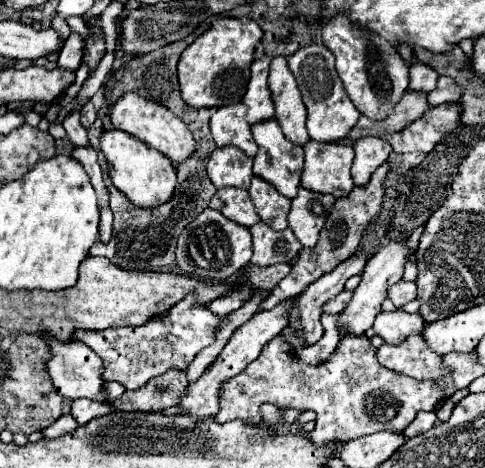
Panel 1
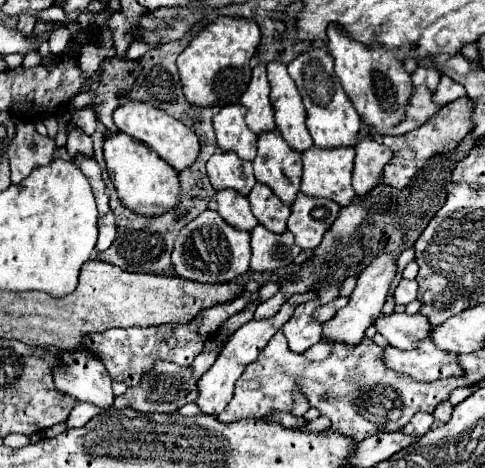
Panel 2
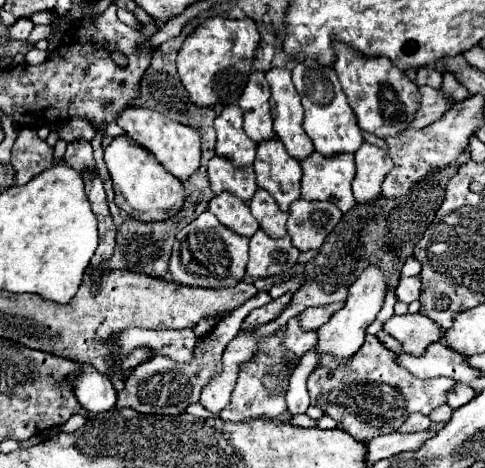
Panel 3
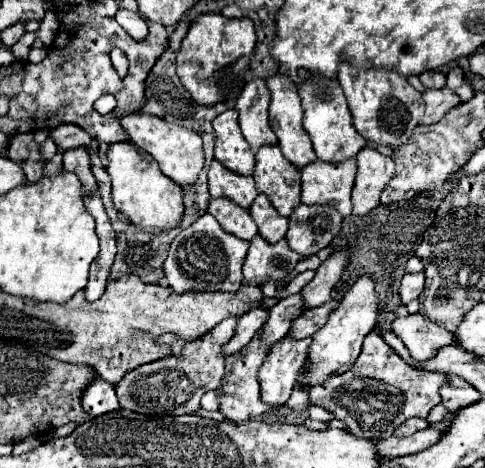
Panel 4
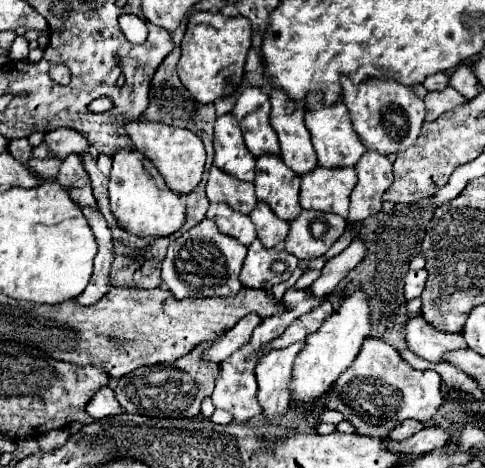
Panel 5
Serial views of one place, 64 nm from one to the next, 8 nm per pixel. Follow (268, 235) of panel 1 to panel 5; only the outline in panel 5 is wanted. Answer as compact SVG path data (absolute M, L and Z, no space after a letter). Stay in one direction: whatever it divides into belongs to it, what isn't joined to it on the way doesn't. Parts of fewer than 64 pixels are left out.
M254 240L240 272L240 284L244 288L270 290L274 284L286 282L296 266L298 260L286 252L284 244L268 250L260 244L260 240Z

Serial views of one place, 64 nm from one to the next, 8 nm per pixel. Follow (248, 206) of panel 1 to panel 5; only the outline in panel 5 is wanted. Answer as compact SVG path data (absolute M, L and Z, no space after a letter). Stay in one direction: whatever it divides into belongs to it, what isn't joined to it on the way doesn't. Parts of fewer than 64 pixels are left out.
M210 204L206 218L210 218L222 234L236 238L244 246L250 246L252 240L256 240L252 220L240 212L234 212L232 208L226 208L226 204Z

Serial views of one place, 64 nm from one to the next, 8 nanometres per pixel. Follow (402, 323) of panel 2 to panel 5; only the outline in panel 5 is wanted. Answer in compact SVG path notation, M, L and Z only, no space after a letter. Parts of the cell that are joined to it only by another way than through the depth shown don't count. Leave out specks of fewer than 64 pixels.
M422 316L408 320L404 332L406 332L408 348L416 356L420 356L420 358L424 358L428 362L444 362L446 352L468 348L464 344L462 334L440 332L434 326L430 326Z

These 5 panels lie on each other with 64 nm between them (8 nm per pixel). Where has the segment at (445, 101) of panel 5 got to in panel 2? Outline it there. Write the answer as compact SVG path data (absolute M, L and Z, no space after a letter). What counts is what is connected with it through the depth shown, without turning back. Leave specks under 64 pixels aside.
M418 86L418 88L414 90L412 100L410 100L410 106L408 106L408 110L406 110L406 120L404 120L404 124L398 124L398 126L394 126L394 128L388 128L388 130L384 130L384 134L394 134L394 136L398 136L398 134L410 132L410 130L422 126L424 122L428 122L428 120L442 108L442 106L438 106L438 104L432 100L432 96L434 96L432 90L428 90L426 86Z

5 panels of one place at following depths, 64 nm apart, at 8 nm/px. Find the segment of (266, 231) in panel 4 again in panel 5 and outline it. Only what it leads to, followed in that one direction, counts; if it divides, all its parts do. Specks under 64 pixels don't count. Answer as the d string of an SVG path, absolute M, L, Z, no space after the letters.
M258 202L250 214L250 220L256 226L256 236L264 244L264 248L274 248L276 244L284 242L290 230L290 224L280 220L264 202Z

